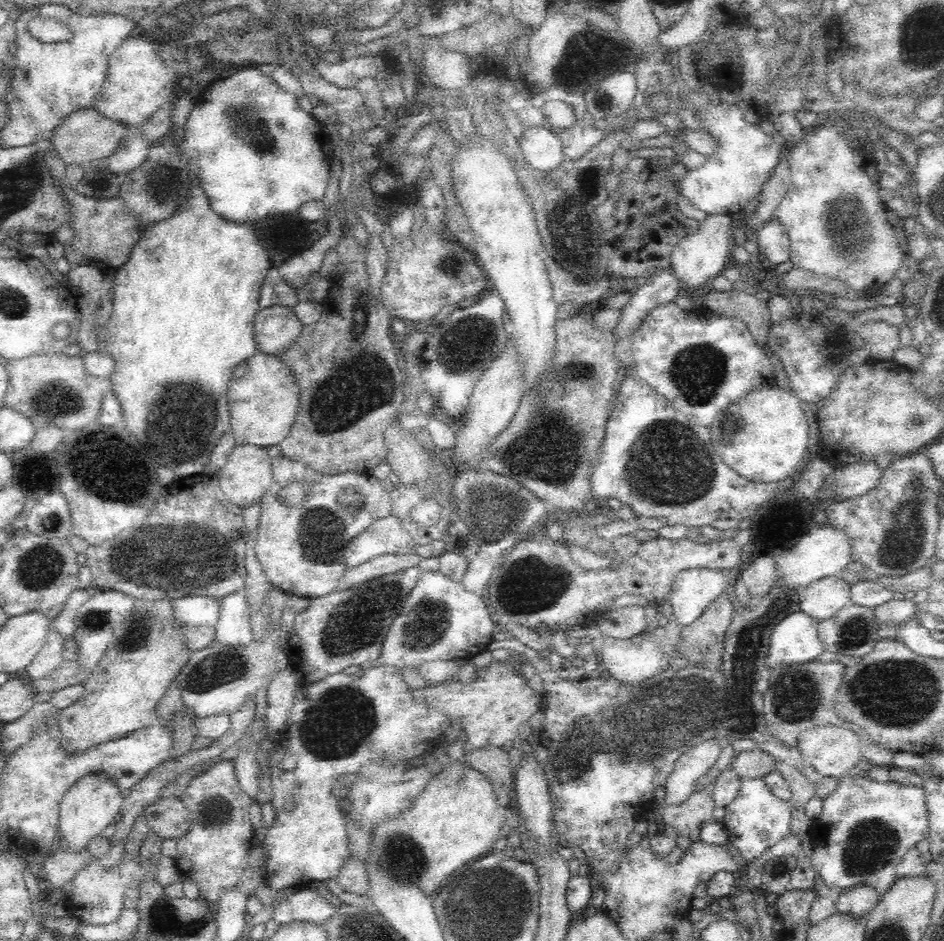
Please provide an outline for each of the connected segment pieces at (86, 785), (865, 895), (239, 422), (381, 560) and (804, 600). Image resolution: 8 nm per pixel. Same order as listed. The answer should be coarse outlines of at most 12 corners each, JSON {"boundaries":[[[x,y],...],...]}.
{"boundaries":[[[108,776],[78,780],[60,802],[58,842],[82,850],[116,824],[124,796]],[[872,886],[836,892],[836,912],[860,920],[878,906]],[[258,352],[228,388],[236,444],[282,444],[298,420],[298,382]],[[386,554],[348,568],[340,588],[416,568],[418,554]],[[824,578],[800,592],[800,612],[816,622],[852,606],[852,584]]]}

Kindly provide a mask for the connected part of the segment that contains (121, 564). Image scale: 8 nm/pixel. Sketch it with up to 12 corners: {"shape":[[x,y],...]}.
{"shape":[[218,476],[172,482],[142,528],[86,550],[92,590],[242,592],[244,516]]}

